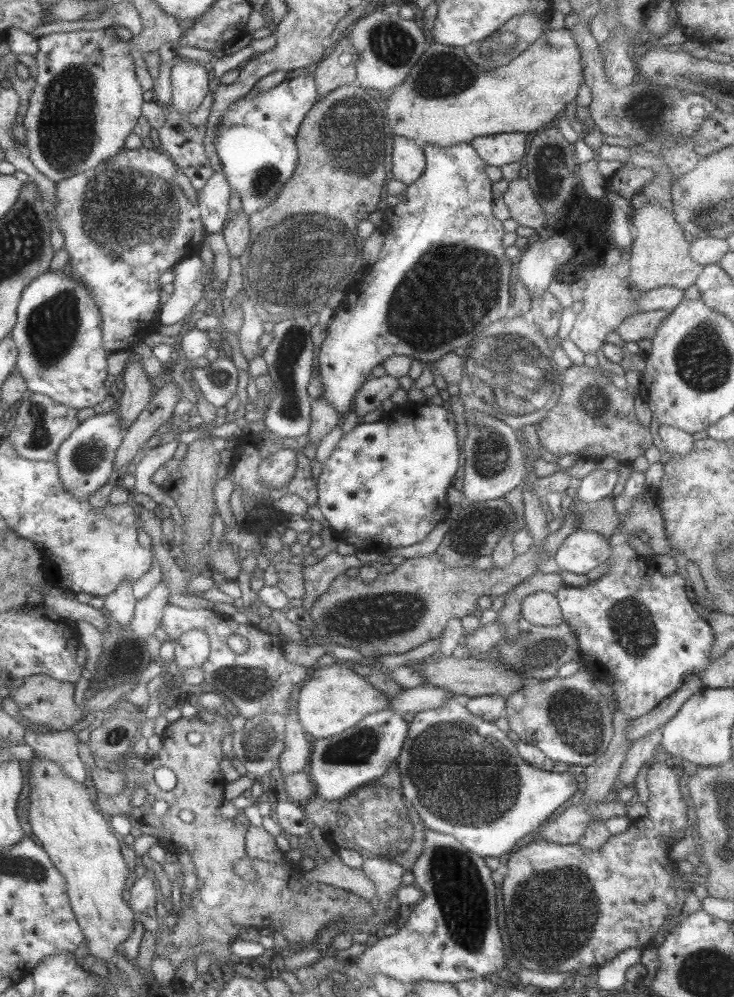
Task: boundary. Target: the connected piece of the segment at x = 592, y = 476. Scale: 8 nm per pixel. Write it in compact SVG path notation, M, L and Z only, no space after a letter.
M593 470L575 483L575 500L597 502L613 494L617 475L611 470Z

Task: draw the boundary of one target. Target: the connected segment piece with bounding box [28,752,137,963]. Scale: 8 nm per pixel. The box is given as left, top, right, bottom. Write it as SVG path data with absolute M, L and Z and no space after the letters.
M33 753L34 757L29 761L28 764L30 774L29 783L31 784L31 814L29 814L29 816L31 816L30 825L32 832L45 847L45 851L48 852L50 858L53 860L53 863L56 864L61 874L63 874L68 880L68 893L70 896L70 901L72 902L72 907L76 912L77 920L80 922L81 930L84 931L89 952L91 952L91 954L93 954L93 956L95 956L97 959L102 959L105 963L106 961L115 961L115 954L117 954L117 951L121 951L123 943L127 940L127 938L129 938L129 936L131 936L131 934L133 934L133 929L135 928L135 917L137 917L134 908L131 906L131 904L127 904L127 902L125 902L125 898L123 898L123 892L125 892L127 878L129 878L131 870L129 870L129 864L125 862L125 856L123 856L123 852L121 852L121 845L123 844L121 837L118 834L113 834L115 830L110 823L109 817L99 810L99 807L96 805L95 795L92 795L91 792L85 788L83 783L80 783L70 774L67 774L67 772L63 770L63 767L60 764L57 764L57 762L54 760L36 756L36 753Z

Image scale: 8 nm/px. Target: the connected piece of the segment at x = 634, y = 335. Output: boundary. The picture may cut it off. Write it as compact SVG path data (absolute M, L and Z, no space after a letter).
M651 310L649 312L637 312L627 316L616 327L615 333L625 343L651 340L657 332L657 326L671 314L671 311Z

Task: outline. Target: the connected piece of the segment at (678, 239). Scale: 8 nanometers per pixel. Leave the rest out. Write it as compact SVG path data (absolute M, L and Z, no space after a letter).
M643 203L641 207L633 209L630 214L630 226L632 237L629 248L630 274L628 279L643 291L651 290L658 286L675 286L678 289L685 289L694 284L702 265L697 264L689 254L690 241L683 235L684 230L675 222L673 215L659 203Z

